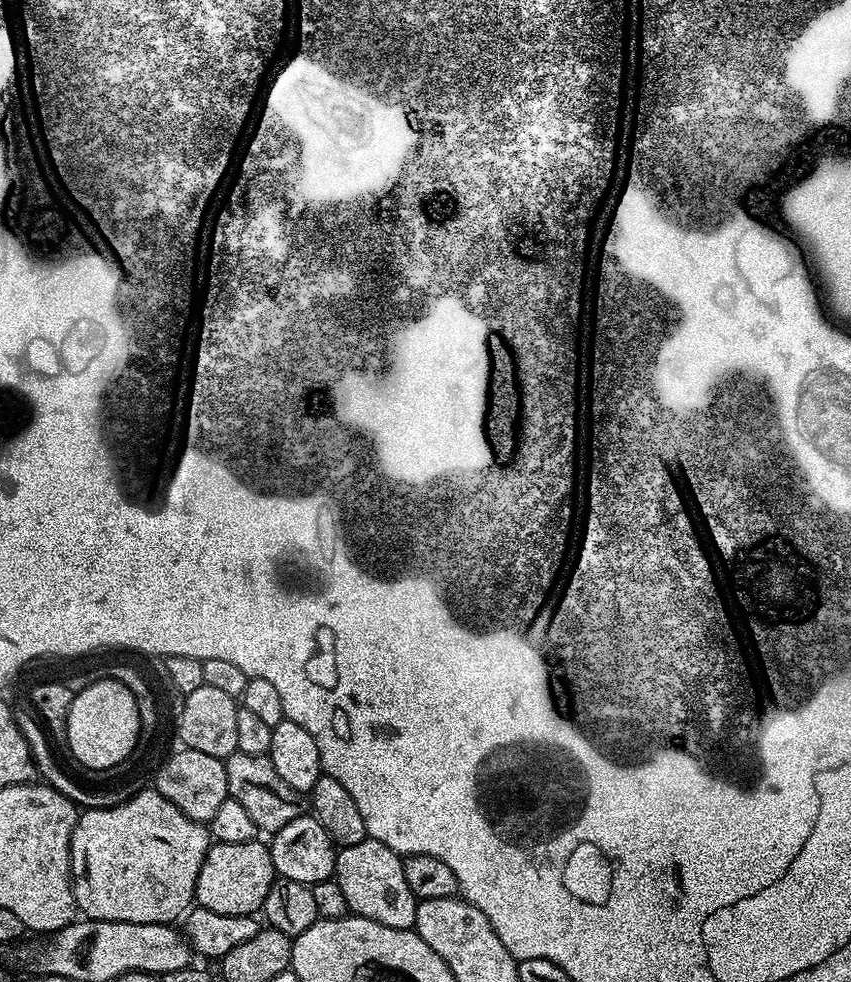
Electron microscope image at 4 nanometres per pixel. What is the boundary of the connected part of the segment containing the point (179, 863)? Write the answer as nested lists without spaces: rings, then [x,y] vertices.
[[[152,786],[133,791],[118,806],[81,811],[72,835],[72,889],[77,909],[89,920],[179,921],[193,907],[198,870],[209,847],[209,829],[182,814]]]

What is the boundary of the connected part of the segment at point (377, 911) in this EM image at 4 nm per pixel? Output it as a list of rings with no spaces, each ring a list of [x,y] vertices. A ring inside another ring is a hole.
[[[369,838],[355,846],[340,848],[336,853],[334,878],[338,886],[342,886],[349,913],[391,928],[412,928],[415,925],[418,901],[406,883],[402,857],[390,850],[390,846]]]

